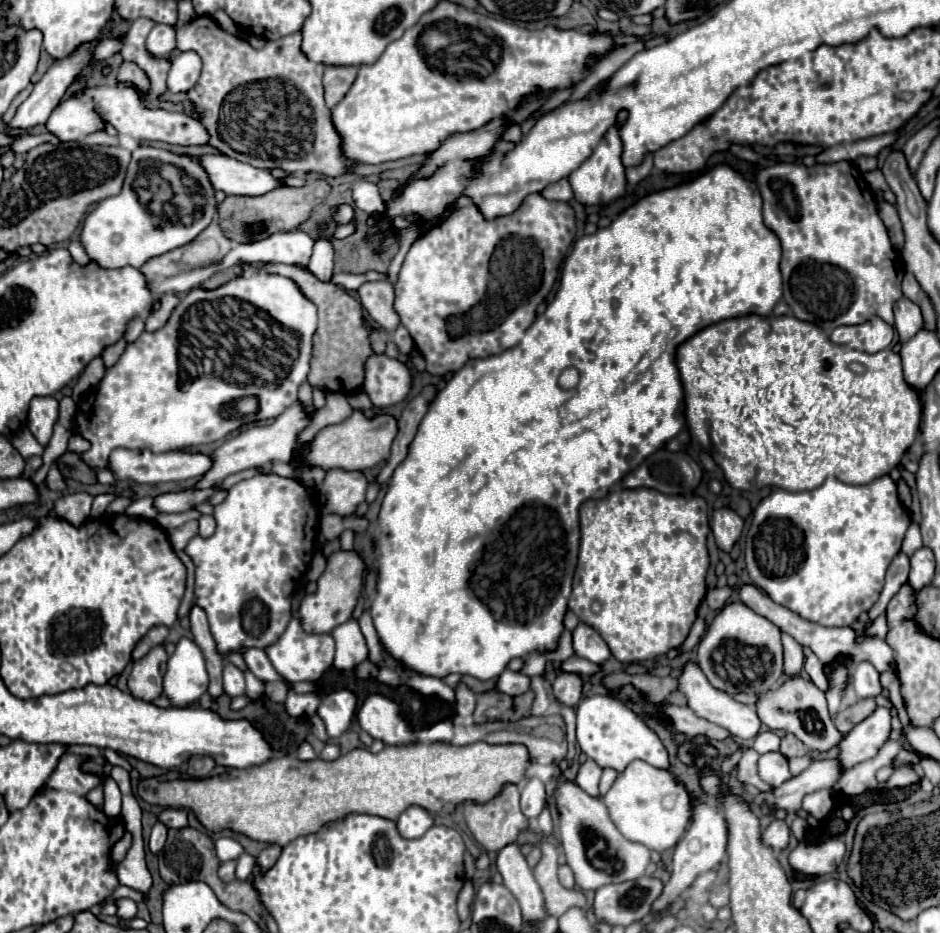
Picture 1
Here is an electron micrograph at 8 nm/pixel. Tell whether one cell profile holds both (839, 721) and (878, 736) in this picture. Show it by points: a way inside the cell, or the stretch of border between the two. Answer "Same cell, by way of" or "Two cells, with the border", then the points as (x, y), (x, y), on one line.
Two cells, with the border (843, 735), (850, 732), (856, 724), (863, 722), (868, 716), (871, 716), (877, 707)

